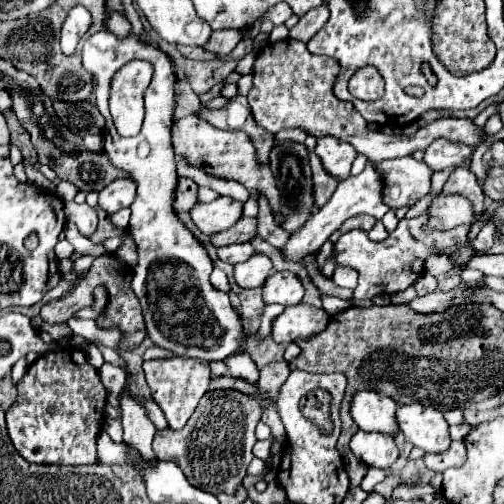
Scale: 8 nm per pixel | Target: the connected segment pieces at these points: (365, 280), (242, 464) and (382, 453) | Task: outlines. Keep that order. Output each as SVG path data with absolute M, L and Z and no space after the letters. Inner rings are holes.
M423 213L415 219L401 219L397 229L389 233L389 237L381 243L375 243L369 239L369 235L361 229L353 229L339 237L335 243L335 257L339 265L349 265L359 271L359 285L355 287L355 301L369 301L377 295L395 295L411 285L415 285L423 273L425 263L429 257L443 253L445 249L459 247L467 243L467 235L471 225L459 225L449 231L437 231L437 229L425 229L425 223L429 217Z
M217 389L207 391L197 405L195 415L187 421L183 429L163 429L155 433L153 451L157 459L173 461L181 467L187 481L207 493L233 495L243 481L245 469L253 459L255 425L261 419L261 407L257 401L237 389Z
M357 431L349 443L351 451L361 457L361 461L367 467L377 467L377 469L389 469L397 457L399 451L395 447L393 437L385 437L381 433L367 433L367 431Z

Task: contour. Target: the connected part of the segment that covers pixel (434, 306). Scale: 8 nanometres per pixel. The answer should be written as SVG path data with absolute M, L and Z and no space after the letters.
M433 291L433 293L425 295L425 297L417 297L411 303L411 307L415 311L421 311L421 313L431 313L431 311L437 311L437 309L445 311L445 309L449 309L453 305L453 299L455 299L455 293L453 291L449 291L449 293Z

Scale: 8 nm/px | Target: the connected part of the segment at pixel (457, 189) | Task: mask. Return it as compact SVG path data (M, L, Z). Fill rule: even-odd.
M455 169L451 173L451 177L447 179L445 187L443 187L443 193L445 195L461 195L465 199L469 199L469 203L473 205L473 213L475 215L481 215L485 205L483 205L483 193L479 189L479 183L475 179L475 175L469 171L469 169Z

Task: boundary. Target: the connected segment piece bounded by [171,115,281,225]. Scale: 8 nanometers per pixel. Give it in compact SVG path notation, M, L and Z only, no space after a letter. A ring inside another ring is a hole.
M187 115L187 117L177 119L173 123L171 133L173 133L173 147L175 147L177 155L185 155L193 167L199 167L211 175L217 175L223 179L235 179L235 181L243 183L251 193L263 193L275 211L277 225L281 225L281 217L277 215L277 205L279 205L277 185L273 181L269 165L257 163L255 147L247 133L217 129L197 115Z

